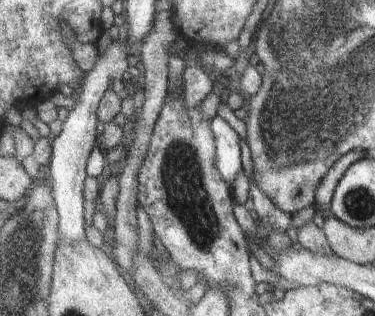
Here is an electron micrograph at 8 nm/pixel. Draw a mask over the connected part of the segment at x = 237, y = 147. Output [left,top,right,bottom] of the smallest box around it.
[212,115,244,184]

